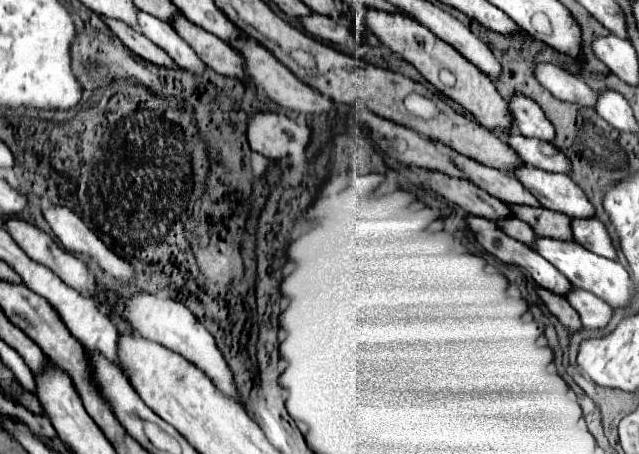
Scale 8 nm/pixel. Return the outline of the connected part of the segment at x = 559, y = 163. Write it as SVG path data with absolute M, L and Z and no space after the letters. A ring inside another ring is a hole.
M506 131L504 135L498 133L506 145L510 145L510 149L514 149L514 153L518 153L518 157L522 157L522 161L552 171L552 173L566 173L566 169L570 169L570 165L566 165L566 159L562 157L562 153L558 153L558 149L554 149L552 143L540 141L540 139L532 139L532 137L524 137L520 133L514 131Z

